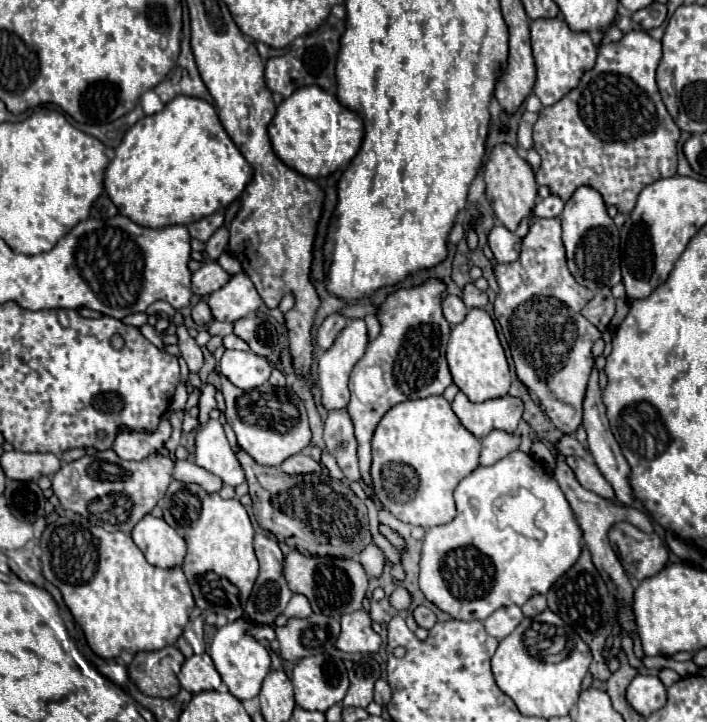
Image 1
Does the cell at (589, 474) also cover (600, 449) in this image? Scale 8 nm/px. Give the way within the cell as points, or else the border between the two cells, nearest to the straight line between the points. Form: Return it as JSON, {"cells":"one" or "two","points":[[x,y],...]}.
{"cells":"two","points":[[591,459],[597,464],[603,477],[613,487],[616,501]]}

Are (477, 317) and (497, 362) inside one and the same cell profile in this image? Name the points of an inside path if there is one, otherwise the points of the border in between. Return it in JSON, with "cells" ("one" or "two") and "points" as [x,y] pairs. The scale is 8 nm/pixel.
{"cells":"one","points":[[494,340]]}

